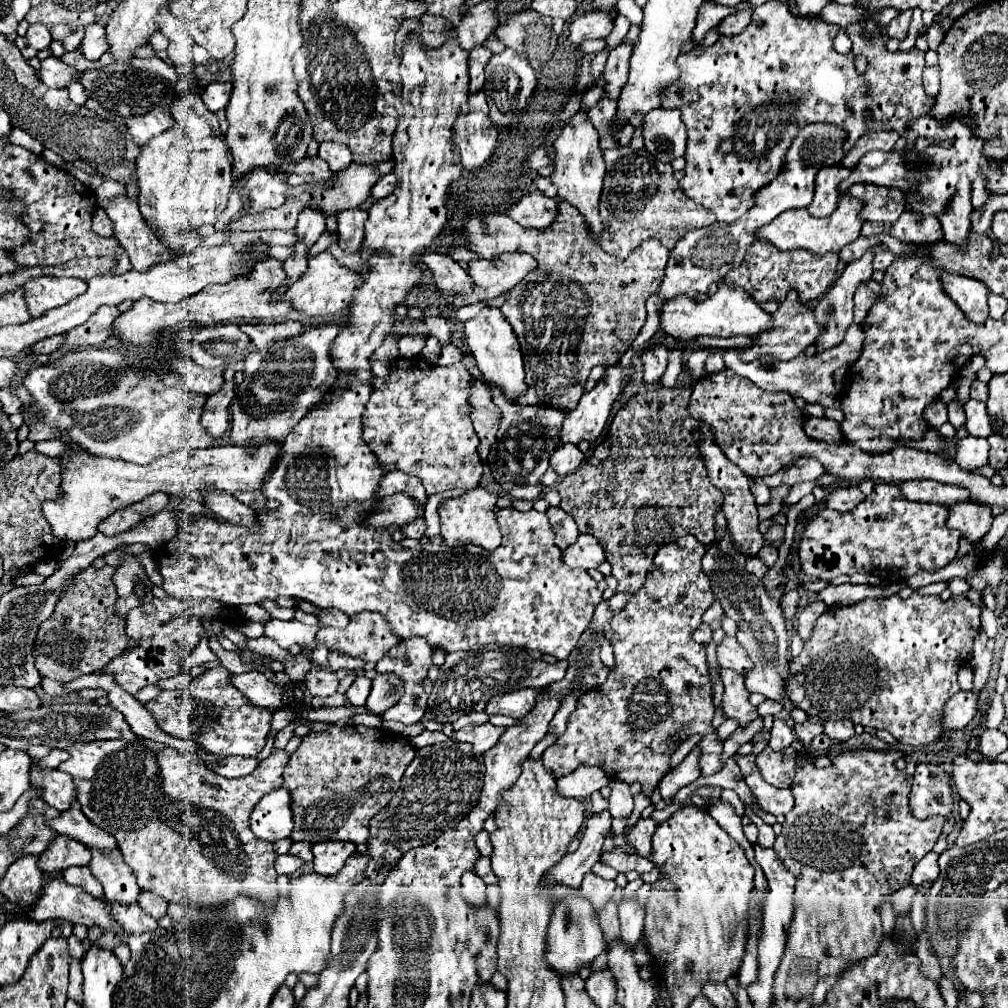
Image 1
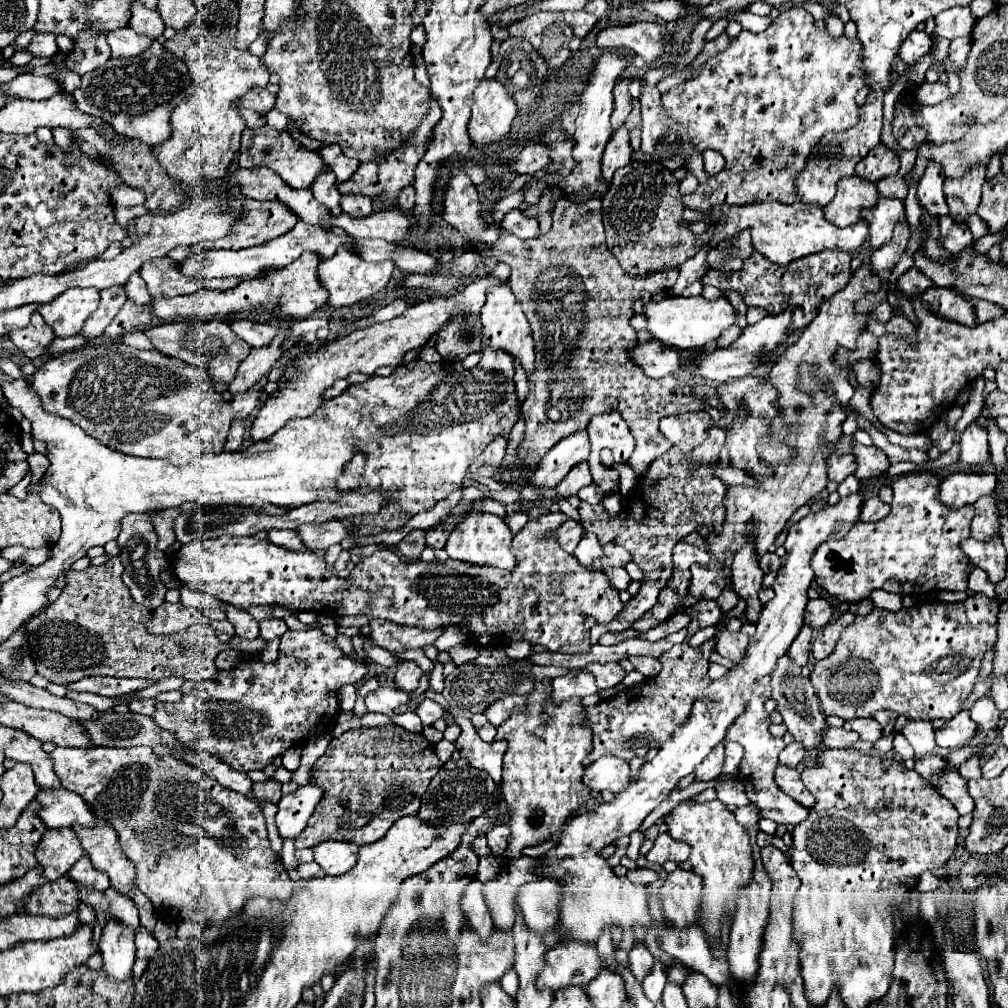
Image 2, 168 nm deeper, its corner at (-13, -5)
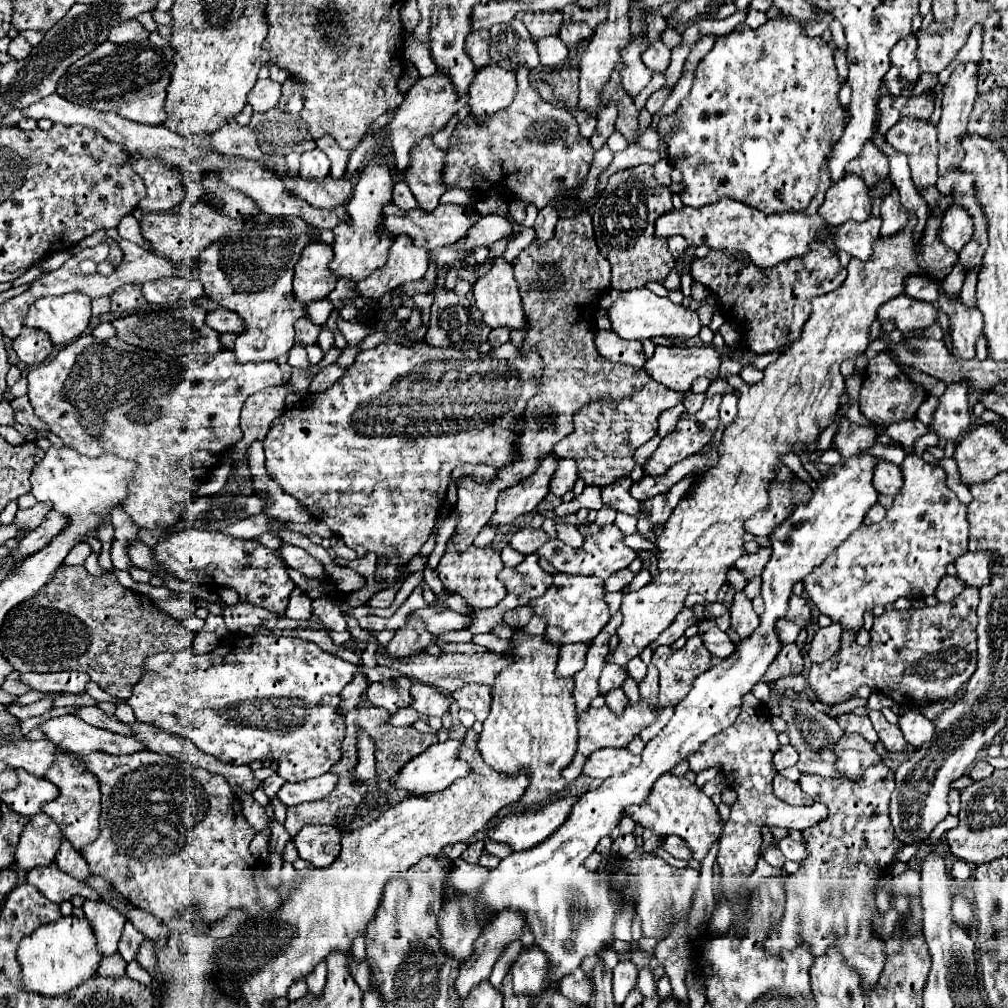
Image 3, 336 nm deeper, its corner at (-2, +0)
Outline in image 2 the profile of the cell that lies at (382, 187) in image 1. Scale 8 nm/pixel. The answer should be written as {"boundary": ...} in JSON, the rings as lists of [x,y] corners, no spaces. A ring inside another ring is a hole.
{"boundary":[[[405,186],[401,190],[401,194],[399,194],[397,204],[399,204],[399,208],[403,212],[411,212],[413,210],[413,202],[415,202],[415,190],[413,190],[413,186]]]}

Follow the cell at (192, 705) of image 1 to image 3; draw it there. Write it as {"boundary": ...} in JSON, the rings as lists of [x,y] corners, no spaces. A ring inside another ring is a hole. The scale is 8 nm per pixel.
{"boundary":[[[264,633],[264,635],[252,635],[252,637],[228,637],[224,639],[214,651],[210,653],[202,653],[198,655],[194,647],[188,647],[184,651],[178,653],[158,653],[152,655],[144,661],[144,675],[140,677],[140,681],[134,685],[132,697],[126,701],[132,709],[138,721],[142,723],[152,723],[164,731],[176,733],[176,735],[184,735],[188,739],[192,739],[196,743],[196,747],[208,755],[214,755],[216,759],[220,759],[222,763],[230,763],[230,765],[248,765],[252,761],[276,761],[278,765],[278,775],[284,777],[286,781],[304,781],[310,777],[318,777],[322,773],[328,773],[330,767],[340,759],[342,755],[342,739],[344,739],[344,715],[338,709],[338,701],[340,701],[340,691],[346,687],[346,683],[350,683],[350,677],[356,673],[356,665],[330,655],[326,651],[322,651],[316,643],[312,641],[302,641],[296,637],[282,637],[282,635],[272,635],[272,633]]]}

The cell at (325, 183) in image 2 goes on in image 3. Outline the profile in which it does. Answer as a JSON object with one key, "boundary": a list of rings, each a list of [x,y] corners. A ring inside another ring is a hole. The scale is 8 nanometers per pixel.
{"boundary":[[[318,147],[312,151],[302,153],[302,165],[300,165],[300,177],[322,181],[330,173],[330,161],[326,153],[322,153]]]}

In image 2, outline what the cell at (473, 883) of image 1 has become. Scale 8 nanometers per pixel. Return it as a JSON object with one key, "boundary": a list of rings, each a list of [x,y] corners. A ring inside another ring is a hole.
{"boundary":[[[479,880],[469,882],[465,886],[463,898],[461,898],[461,908],[463,908],[463,914],[469,922],[469,926],[473,926],[481,938],[489,938],[489,934],[493,930],[493,918],[489,914],[481,888],[483,888],[483,882],[479,882]]]}

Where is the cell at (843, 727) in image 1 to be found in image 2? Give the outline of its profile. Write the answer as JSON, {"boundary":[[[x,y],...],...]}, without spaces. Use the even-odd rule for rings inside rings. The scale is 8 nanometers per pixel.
{"boundary":[[[853,718],[853,720],[847,720],[843,724],[845,730],[851,730],[859,734],[859,740],[867,740],[867,742],[875,742],[881,738],[881,726],[877,724],[877,720],[873,718]]]}

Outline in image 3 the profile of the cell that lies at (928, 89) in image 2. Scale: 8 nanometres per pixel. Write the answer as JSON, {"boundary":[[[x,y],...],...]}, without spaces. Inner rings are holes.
{"boundary":[[[922,93],[920,97],[894,97],[894,109],[900,111],[900,117],[914,117],[914,119],[930,119],[934,113],[934,101]]]}

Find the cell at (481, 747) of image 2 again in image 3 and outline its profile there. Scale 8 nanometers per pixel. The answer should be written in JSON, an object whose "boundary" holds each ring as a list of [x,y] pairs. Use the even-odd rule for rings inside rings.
{"boundary":[[[446,741],[430,745],[424,753],[406,763],[394,777],[394,785],[410,795],[424,795],[444,791],[454,779],[470,773],[470,765],[458,759],[458,745],[462,741]]]}

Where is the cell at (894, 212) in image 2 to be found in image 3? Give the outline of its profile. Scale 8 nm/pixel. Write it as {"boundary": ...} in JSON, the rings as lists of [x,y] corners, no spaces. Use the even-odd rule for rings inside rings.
{"boundary":[[[870,217],[864,223],[846,221],[838,225],[832,233],[836,249],[846,251],[860,261],[868,261],[872,255],[872,245],[880,233],[880,223],[882,221],[878,217]]]}

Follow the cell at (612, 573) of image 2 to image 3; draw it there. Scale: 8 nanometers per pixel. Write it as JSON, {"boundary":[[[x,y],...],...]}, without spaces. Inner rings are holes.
{"boundary":[[[622,569],[622,571],[618,571],[606,579],[604,589],[606,591],[622,591],[624,587],[628,587],[632,583],[632,579],[634,579],[634,573],[630,569]]]}

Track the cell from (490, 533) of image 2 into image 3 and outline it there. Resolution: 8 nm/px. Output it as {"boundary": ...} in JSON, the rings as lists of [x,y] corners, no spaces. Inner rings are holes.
{"boundary":[[[448,541],[446,553],[438,565],[438,577],[448,595],[460,595],[472,611],[480,611],[496,607],[506,597],[506,587],[498,579],[502,567],[504,565],[500,553],[492,545],[486,549],[478,549],[472,545],[466,553],[450,553],[450,541]]]}

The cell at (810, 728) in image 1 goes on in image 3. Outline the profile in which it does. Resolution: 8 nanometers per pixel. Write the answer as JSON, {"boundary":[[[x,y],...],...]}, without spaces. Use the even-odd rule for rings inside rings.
{"boundary":[[[846,733],[846,737],[842,737],[834,749],[838,753],[838,771],[852,781],[858,781],[868,767],[882,761],[882,757],[874,751],[874,745],[856,733]]]}

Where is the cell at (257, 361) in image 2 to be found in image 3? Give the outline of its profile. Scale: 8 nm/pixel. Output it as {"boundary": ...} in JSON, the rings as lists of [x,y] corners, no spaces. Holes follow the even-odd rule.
{"boundary":[[[260,213],[254,219],[246,221],[240,231],[230,231],[220,241],[210,243],[198,257],[184,259],[178,263],[174,277],[186,277],[186,279],[198,279],[204,285],[204,293],[218,305],[236,311],[244,323],[246,331],[238,337],[234,353],[238,357],[238,363],[248,361],[274,361],[280,355],[286,355],[294,345],[294,323],[298,319],[310,319],[306,311],[306,303],[296,301],[292,279],[294,279],[294,265],[300,259],[302,249],[312,241],[310,235],[314,229],[300,217],[274,217]]]}

